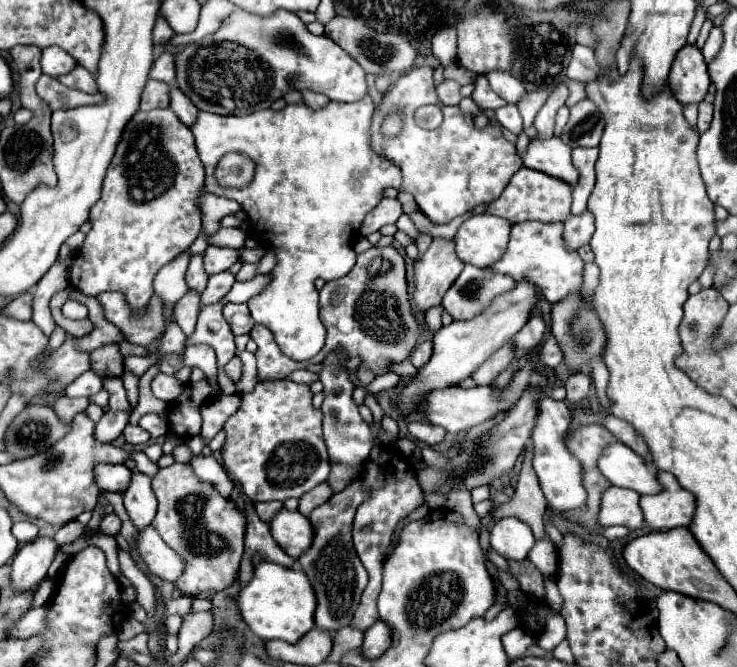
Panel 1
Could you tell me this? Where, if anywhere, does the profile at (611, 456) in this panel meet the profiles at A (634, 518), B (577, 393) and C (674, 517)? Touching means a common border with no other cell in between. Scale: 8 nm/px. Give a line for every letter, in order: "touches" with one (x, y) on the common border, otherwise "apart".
A: touches (626, 487)
B: apart
C: touches (658, 483)

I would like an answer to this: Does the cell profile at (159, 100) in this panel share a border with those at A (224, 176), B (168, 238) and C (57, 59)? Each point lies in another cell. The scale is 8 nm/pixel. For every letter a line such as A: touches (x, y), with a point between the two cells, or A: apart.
A: apart
B: touches (153, 109)
C: apart

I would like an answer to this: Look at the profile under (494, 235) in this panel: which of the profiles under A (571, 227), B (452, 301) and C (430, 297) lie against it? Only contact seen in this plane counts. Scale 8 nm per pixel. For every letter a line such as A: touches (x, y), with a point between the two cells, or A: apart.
A: apart
B: touches (478, 266)
C: touches (456, 254)

